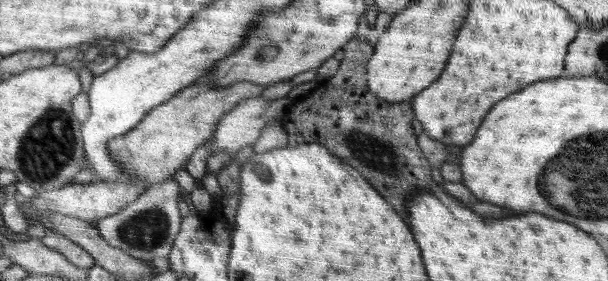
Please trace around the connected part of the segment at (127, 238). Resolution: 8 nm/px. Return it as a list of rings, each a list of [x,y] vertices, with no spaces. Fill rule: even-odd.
[[[169,177],[167,182],[147,188],[138,199],[128,203],[115,215],[98,220],[96,228],[99,235],[107,244],[145,263],[151,263],[155,258],[168,258],[182,222],[181,211],[177,206],[179,187],[179,183]]]

